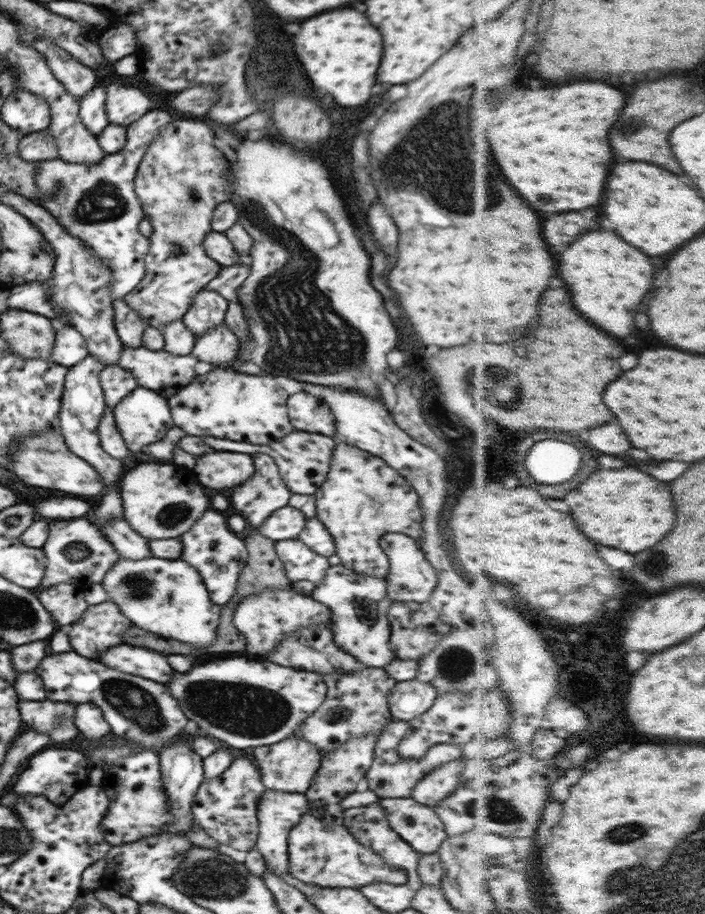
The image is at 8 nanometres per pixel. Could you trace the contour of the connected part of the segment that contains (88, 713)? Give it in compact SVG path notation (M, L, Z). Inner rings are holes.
M80 702L74 703L74 708L76 708L74 724L87 739L99 741L110 735L110 725L98 706L92 705L92 702Z

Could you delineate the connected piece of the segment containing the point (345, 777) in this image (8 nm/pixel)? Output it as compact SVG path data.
M364 732L363 736L349 740L344 746L335 748L323 754L321 766L317 770L317 774L312 780L312 785L308 788L305 795L308 799L308 812L302 815L299 823L289 832L287 851L289 854L289 871L290 874L303 883L312 887L346 887L360 889L366 885L390 883L404 884L407 876L401 868L394 868L383 861L373 850L367 846L362 846L351 834L346 830L343 824L343 808L340 803L343 798L356 791L357 784L366 778L366 771L370 768L374 758L374 747L377 743L379 734Z

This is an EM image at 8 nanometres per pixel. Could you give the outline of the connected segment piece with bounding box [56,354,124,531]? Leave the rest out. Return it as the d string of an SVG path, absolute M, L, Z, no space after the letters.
M89 354L84 360L78 362L74 366L69 367L69 371L65 376L64 392L61 398L61 409L57 416L56 425L61 431L68 448L80 456L82 460L86 460L88 464L92 464L92 468L98 470L98 474L102 476L104 484L106 484L106 492L102 496L102 502L100 506L94 510L96 516L94 516L94 525L98 527L98 530L102 531L103 524L113 520L113 518L123 518L123 500L121 499L118 488L116 488L116 482L120 480L120 474L122 474L122 462L120 460L114 460L112 456L108 456L102 448L100 448L100 442L98 442L98 425L102 415L108 410L108 406L105 403L105 396L100 384L99 372L106 367L101 363L96 356Z

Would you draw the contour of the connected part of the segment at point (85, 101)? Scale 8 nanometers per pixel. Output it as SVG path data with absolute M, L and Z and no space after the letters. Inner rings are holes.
M95 86L79 100L79 117L82 124L94 135L100 134L109 125L105 111L106 91L104 86Z

